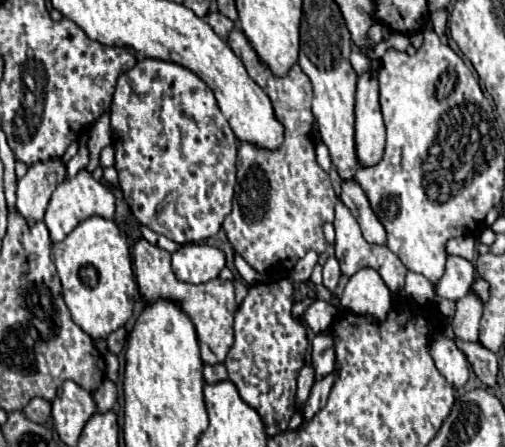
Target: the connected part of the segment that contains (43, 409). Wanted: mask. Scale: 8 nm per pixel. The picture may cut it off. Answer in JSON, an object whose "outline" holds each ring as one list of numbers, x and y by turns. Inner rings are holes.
{"outline":[[34,397,26,407,24,407,24,415,30,419,30,421,36,421,36,423,46,423,48,417,52,413,52,407,46,399,42,397]]}

